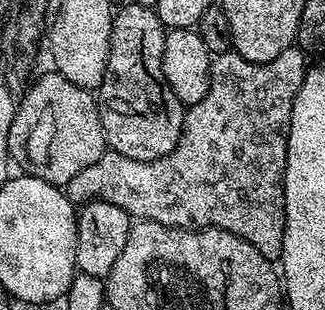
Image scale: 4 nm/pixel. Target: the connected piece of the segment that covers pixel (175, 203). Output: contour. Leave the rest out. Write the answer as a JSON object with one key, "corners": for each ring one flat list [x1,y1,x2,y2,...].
{"corners":[[294,45,283,49,279,57,270,63,252,63,238,55,236,51,230,49,216,56,209,65,209,92,203,101,187,108,181,136,177,142,177,147,171,153,159,157,155,161,135,161,131,157,123,157,123,153,106,149,103,157,95,161,95,165,87,165,80,173,75,173,67,185,69,200,75,205,84,205,93,202,95,199,102,199,111,205,119,205,127,214,137,221,155,221,159,225,168,227,182,227,188,231,198,231,204,227,218,227,227,233,235,233,235,237,243,237,243,241,251,241,263,257,271,261,280,260,283,253,283,233,285,232,285,162,287,161,287,137,289,136,289,126,291,125,291,109,295,105,295,97,303,85,303,77,307,70,306,52]]}

